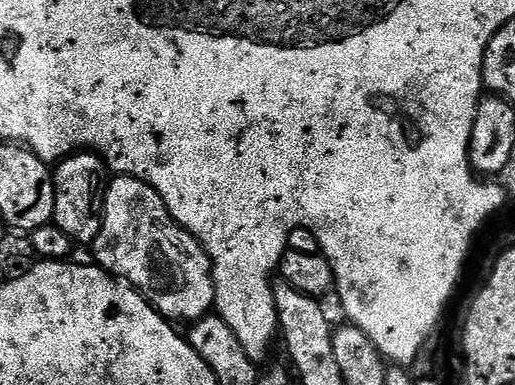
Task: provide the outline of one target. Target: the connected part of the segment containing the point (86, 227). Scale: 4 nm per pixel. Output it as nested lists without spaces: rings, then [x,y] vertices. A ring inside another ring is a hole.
[[[86,149],[60,159],[53,171],[55,181],[55,218],[53,222],[70,238],[72,244],[94,244],[101,233],[103,202],[109,182],[109,168],[102,155]]]

